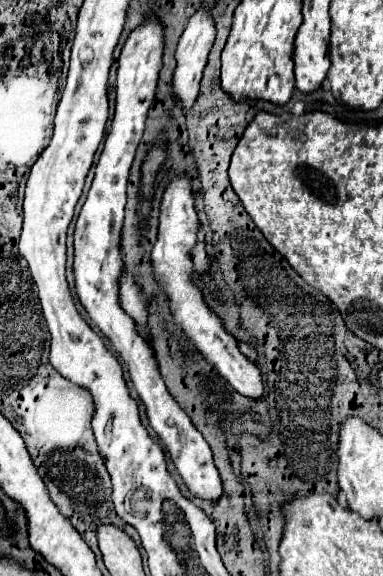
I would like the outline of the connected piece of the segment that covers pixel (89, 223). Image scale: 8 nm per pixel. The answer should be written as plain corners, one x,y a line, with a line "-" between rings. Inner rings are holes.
149,18
131,32
119,56
115,118
111,124
111,132
107,134
103,154
97,162
91,190
75,224
75,286
77,286
79,300
87,310
89,318
111,340
113,348
129,366
129,376
139,392
139,398
147,408
149,424
159,434
165,448
169,450
173,464
181,474
181,478
185,480
187,488
195,496
215,502
221,496
221,478
213,464
211,448
201,436
201,432
191,424
189,416
167,392
167,386
161,380
159,366
155,356
151,354
151,348
147,348
147,342
135,332
133,320
119,306
119,276
123,270
119,236
123,226
127,176
139,140
143,136
147,110
155,100
157,78
163,66
161,56
163,56
163,26
155,18

